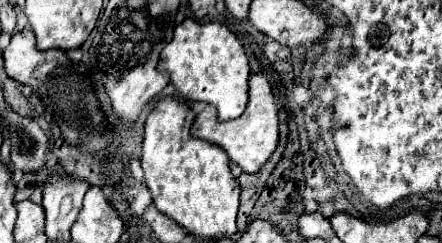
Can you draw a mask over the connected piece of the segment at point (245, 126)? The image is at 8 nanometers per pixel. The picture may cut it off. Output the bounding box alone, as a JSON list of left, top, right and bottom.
[192,75,278,173]

